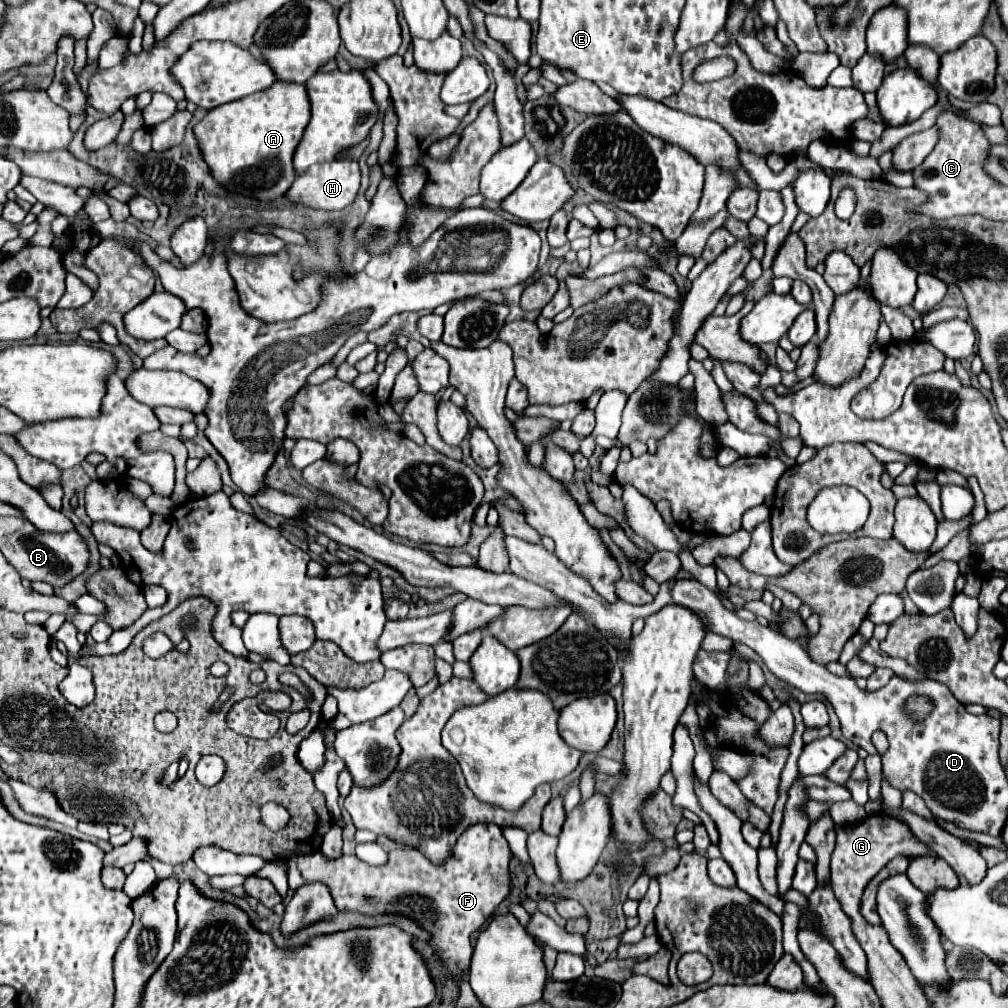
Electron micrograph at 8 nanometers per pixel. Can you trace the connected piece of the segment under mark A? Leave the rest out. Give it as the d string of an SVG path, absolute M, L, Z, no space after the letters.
M276 81L270 89L208 111L204 119L194 125L194 135L202 149L202 159L206 159L210 175L218 185L228 187L230 193L270 203L280 199L296 179L292 155L308 119L310 103L304 85Z

